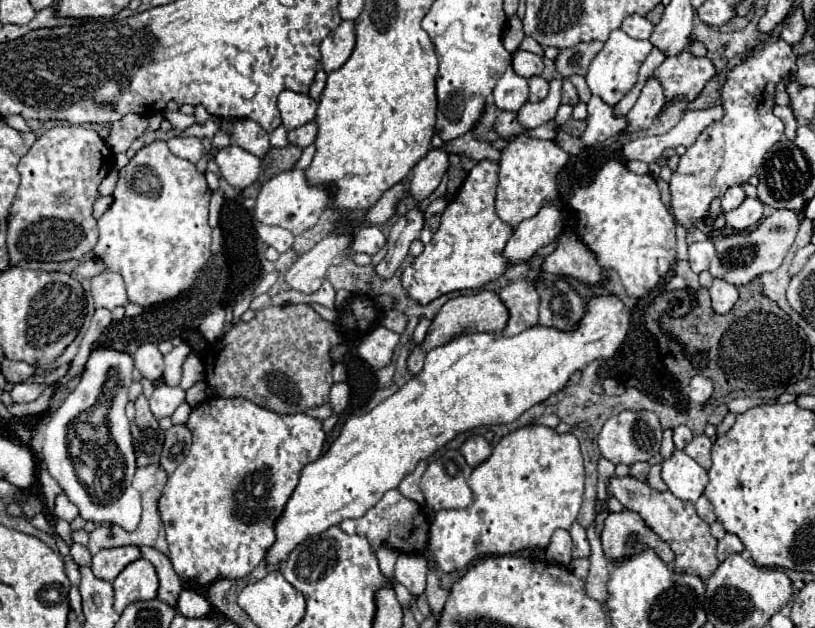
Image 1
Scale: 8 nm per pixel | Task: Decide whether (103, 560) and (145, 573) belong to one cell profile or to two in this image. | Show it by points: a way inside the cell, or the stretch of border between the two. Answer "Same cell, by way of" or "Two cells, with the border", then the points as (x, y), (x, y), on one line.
Two cells, with the border (112, 582), (114, 582), (114, 579), (116, 579), (120, 571), (128, 563), (136, 561), (141, 556)

